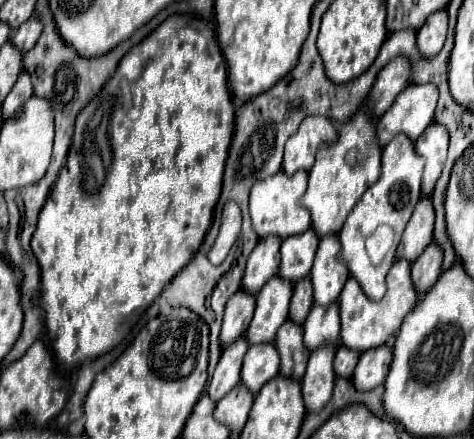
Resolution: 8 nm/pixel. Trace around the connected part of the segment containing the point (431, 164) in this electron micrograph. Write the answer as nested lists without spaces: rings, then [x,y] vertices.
[[[431,123],[427,131],[415,141],[415,149],[421,157],[425,157],[425,171],[421,177],[421,191],[425,195],[431,195],[443,163],[447,159],[447,147],[449,147],[449,133],[443,125]]]

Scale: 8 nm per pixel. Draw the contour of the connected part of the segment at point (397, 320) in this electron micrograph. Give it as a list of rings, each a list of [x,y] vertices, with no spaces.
[[[397,259],[389,271],[389,287],[381,301],[371,301],[361,291],[361,285],[355,277],[349,277],[341,297],[339,297],[339,309],[341,309],[341,345],[355,349],[355,351],[369,351],[373,347],[381,347],[389,341],[389,337],[397,335],[397,329],[401,327],[403,319],[417,307],[419,293],[411,281],[411,263],[405,259]]]

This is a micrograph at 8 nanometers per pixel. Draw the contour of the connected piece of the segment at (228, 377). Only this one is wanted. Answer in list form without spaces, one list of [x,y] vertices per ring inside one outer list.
[[[239,337],[237,341],[233,341],[223,349],[221,359],[215,367],[215,373],[211,377],[211,383],[207,387],[207,393],[215,403],[223,399],[241,381],[241,365],[247,349],[249,349],[249,343],[245,337]]]

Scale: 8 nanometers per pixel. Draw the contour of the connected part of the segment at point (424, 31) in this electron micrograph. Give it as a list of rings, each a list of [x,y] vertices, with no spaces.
[[[441,9],[433,13],[417,31],[417,47],[421,53],[425,53],[425,57],[433,57],[441,51],[447,35],[447,19],[447,11]]]

